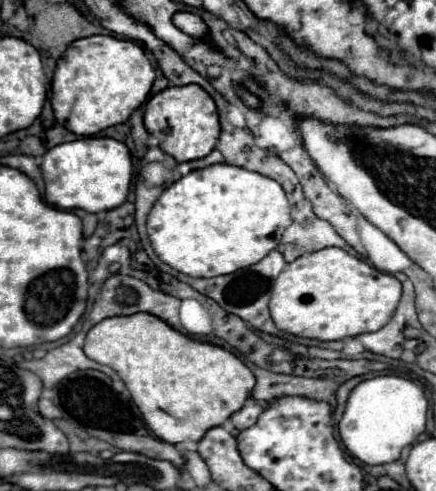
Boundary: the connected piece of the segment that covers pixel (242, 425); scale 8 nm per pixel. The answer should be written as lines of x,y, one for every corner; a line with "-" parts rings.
250,404
250,406
244,406
240,412
232,414
232,422
238,430
246,430
248,426
254,426
256,424
256,418
264,412
264,406
260,404

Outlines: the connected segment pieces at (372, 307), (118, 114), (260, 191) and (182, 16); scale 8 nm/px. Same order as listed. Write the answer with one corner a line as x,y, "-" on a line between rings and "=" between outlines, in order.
342,248
306,252
286,264
272,284
270,314
282,332
312,340
342,340
376,332
392,318
402,294
402,284
=
90,36
72,42
57,61
50,103
58,124
78,136
94,136
104,128
124,124
146,102
152,82
152,64
138,44
114,36
=
212,164
202,170
192,170
188,176
182,176
162,192
148,214
148,236
158,258
176,272
194,278
214,278
260,262
280,244
282,232
290,224
292,218
288,198
276,180
238,166
=
178,12
178,14
174,14
172,22
174,22
182,32
186,32
186,34
190,34
190,36
194,36
194,38
204,38
204,36
208,34
208,28
206,28
206,24
202,22
202,18
196,16
196,14
192,14
192,12

